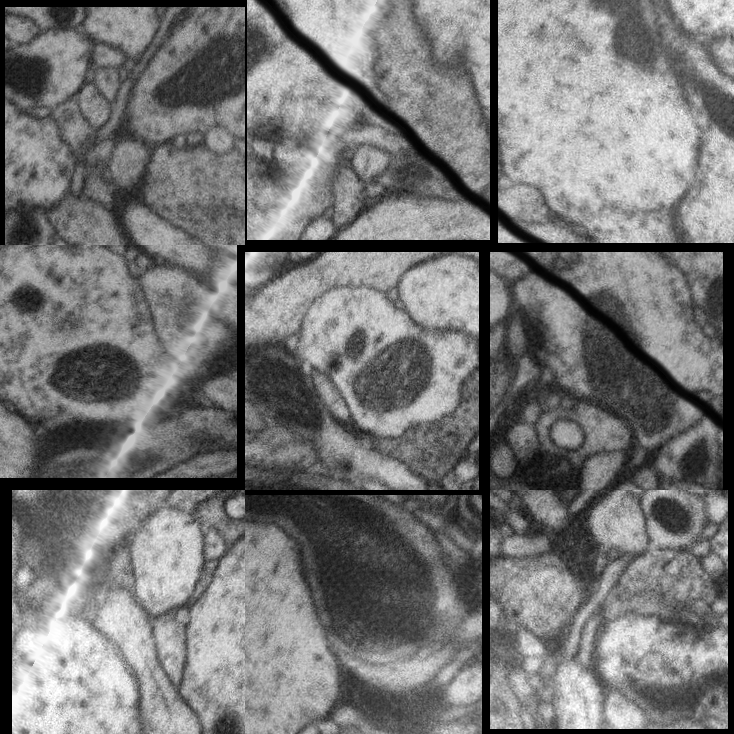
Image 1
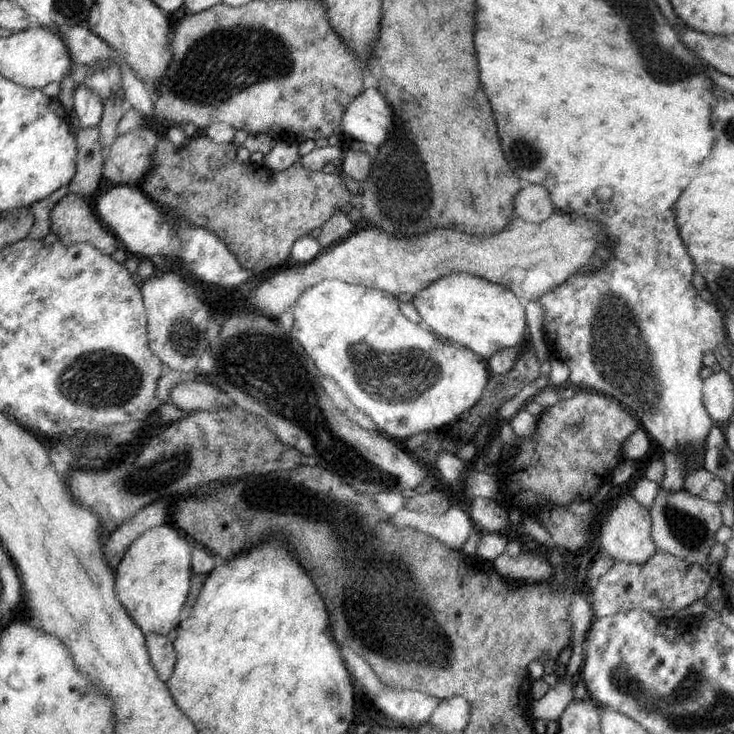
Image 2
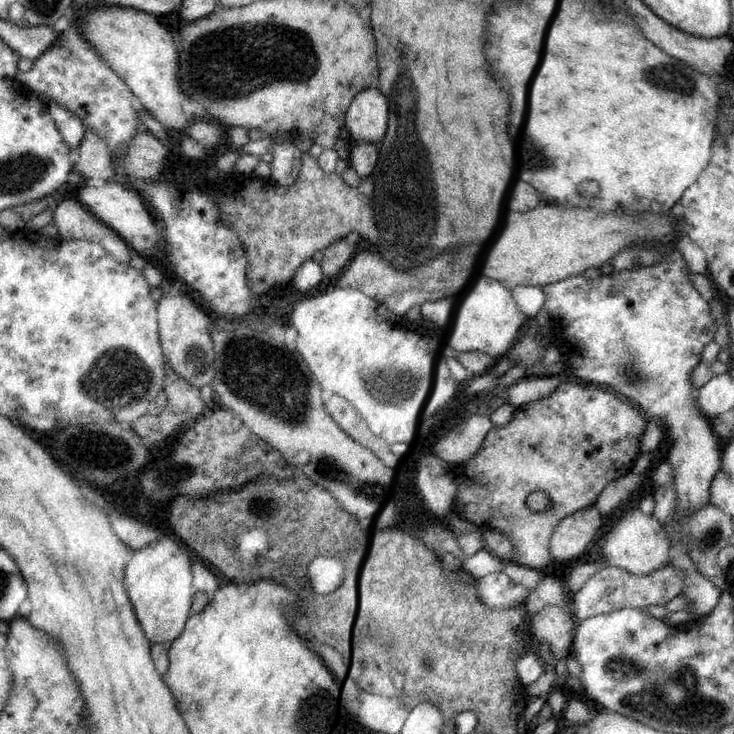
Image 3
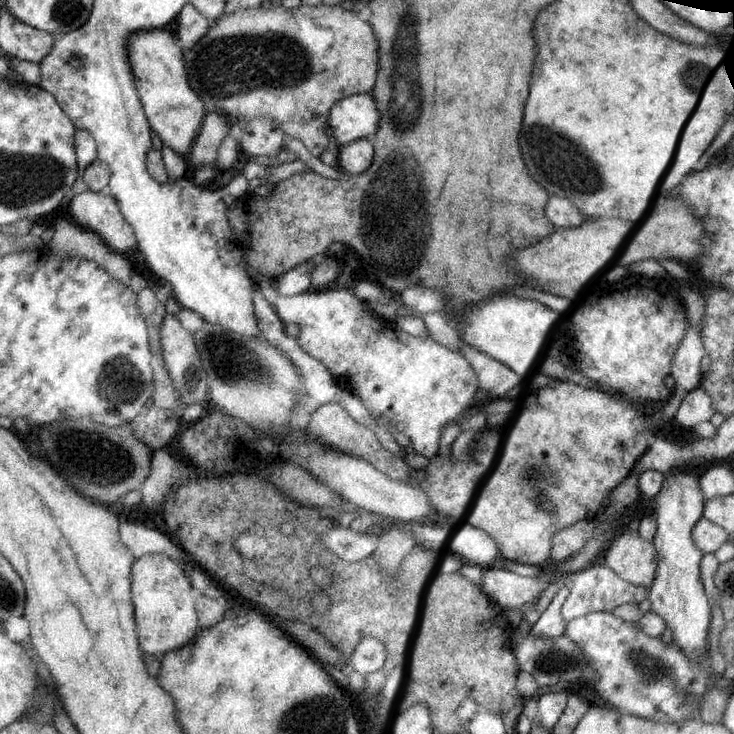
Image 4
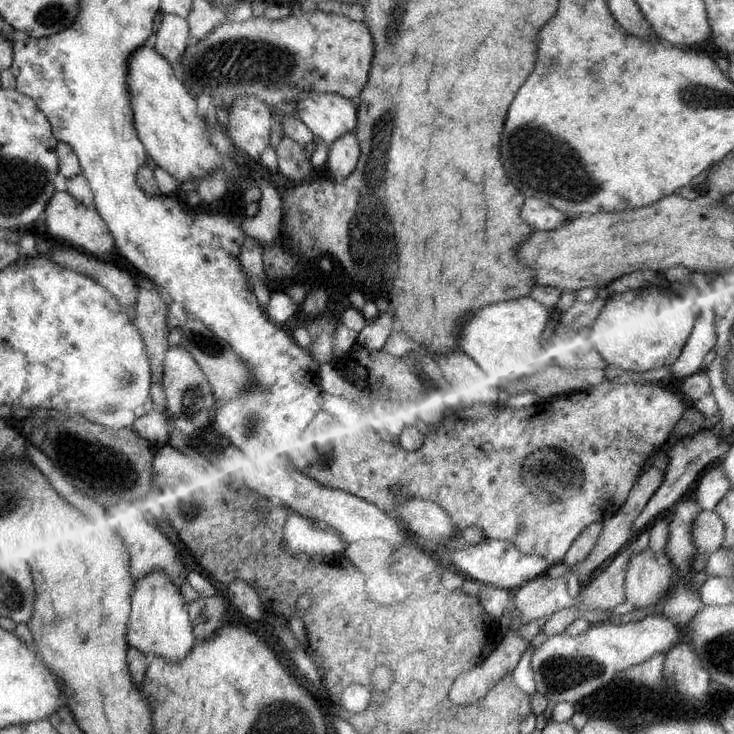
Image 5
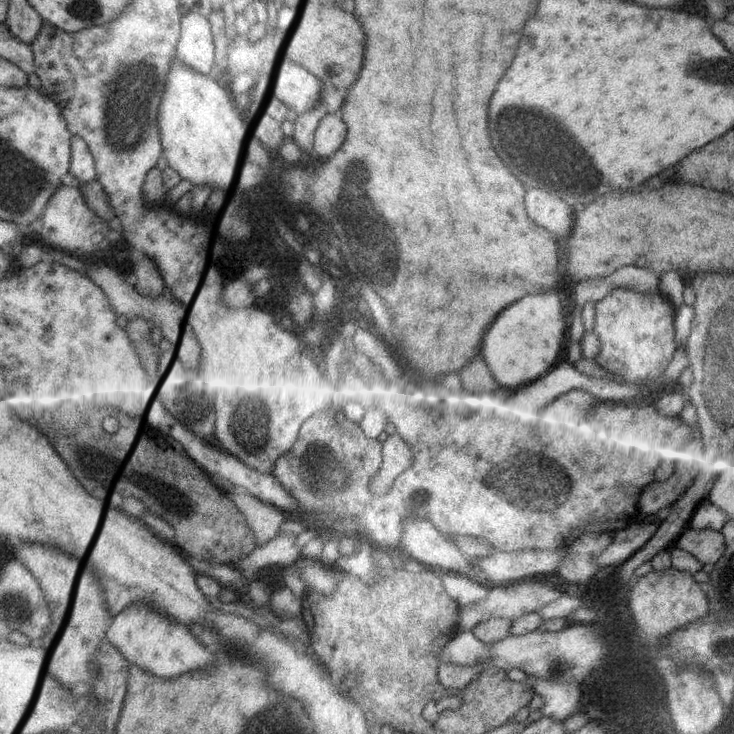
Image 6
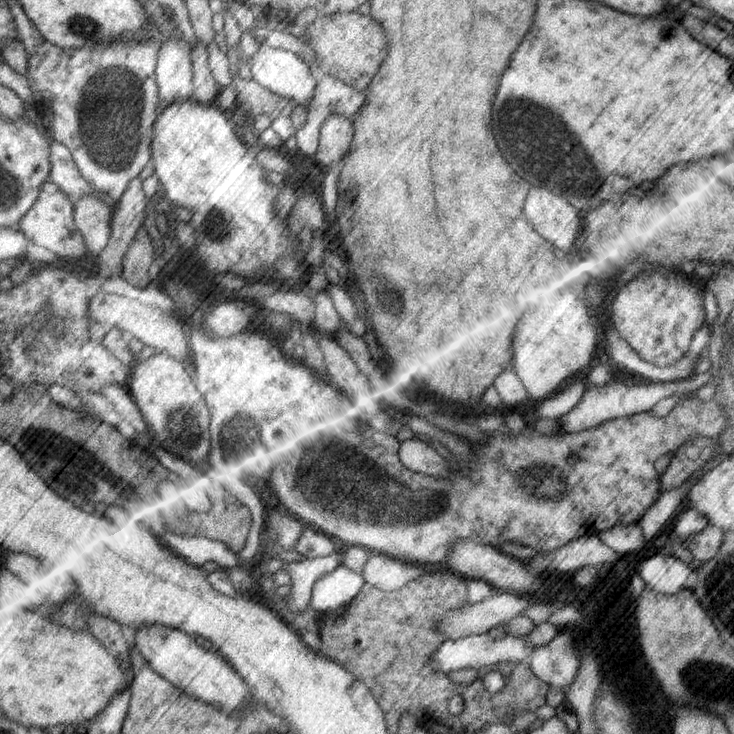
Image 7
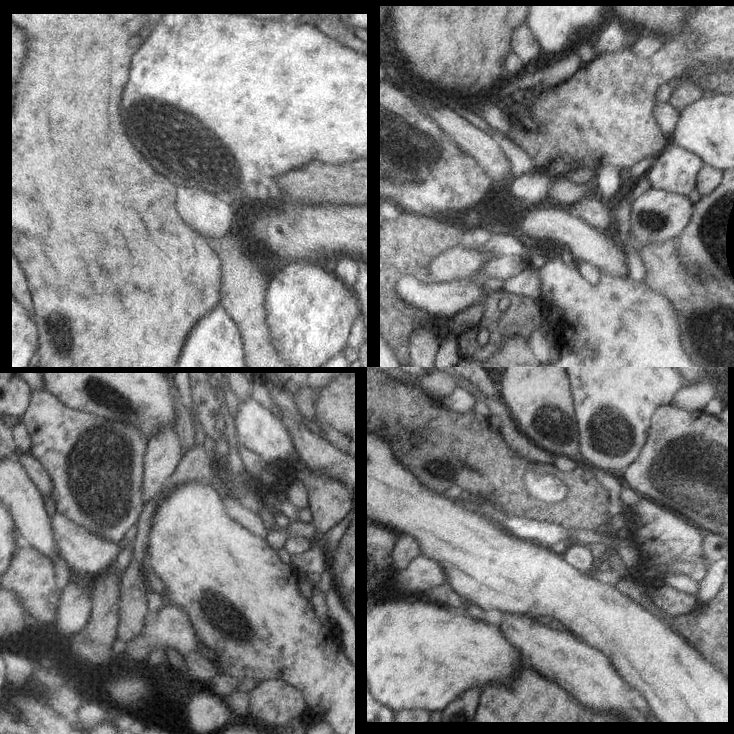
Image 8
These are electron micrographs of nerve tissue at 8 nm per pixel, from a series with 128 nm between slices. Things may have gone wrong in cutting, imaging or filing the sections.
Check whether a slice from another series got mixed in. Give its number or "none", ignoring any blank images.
none

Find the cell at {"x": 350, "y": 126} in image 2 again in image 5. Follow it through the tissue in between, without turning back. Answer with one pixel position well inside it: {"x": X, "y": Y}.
{"x": 326, "y": 116}

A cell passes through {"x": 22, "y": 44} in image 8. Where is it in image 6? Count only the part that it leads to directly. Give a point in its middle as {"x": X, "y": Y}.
{"x": 328, "y": 43}

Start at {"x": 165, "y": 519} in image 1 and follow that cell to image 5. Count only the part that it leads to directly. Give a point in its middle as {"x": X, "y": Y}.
{"x": 159, "y": 623}

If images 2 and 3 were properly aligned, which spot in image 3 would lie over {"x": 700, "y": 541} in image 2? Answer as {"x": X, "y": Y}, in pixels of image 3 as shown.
{"x": 704, "y": 539}

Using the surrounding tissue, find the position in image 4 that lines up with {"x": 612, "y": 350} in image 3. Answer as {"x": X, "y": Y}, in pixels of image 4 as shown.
{"x": 600, "y": 353}

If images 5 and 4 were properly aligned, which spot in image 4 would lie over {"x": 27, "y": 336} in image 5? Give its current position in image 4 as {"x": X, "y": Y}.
{"x": 26, "y": 334}

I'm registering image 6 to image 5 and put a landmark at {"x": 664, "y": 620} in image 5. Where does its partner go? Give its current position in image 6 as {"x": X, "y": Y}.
{"x": 671, "y": 619}

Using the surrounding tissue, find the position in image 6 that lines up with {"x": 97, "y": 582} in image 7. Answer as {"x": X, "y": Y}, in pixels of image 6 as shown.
{"x": 87, "y": 589}

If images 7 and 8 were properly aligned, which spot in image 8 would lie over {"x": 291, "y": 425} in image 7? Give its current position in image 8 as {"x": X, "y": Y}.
{"x": 659, "y": 405}

